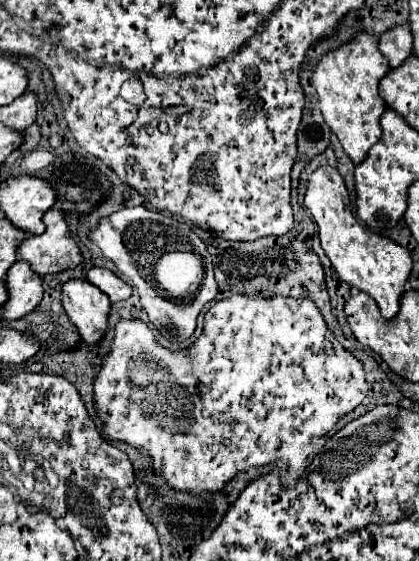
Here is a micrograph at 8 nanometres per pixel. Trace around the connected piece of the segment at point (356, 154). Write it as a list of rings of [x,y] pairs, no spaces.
[[[357,34],[353,42],[325,54],[313,72],[321,114],[331,132],[343,144],[353,164],[361,164],[367,158],[369,148],[381,138],[379,118],[387,106],[379,96],[379,80],[389,72],[389,62],[377,46],[377,36]]]

